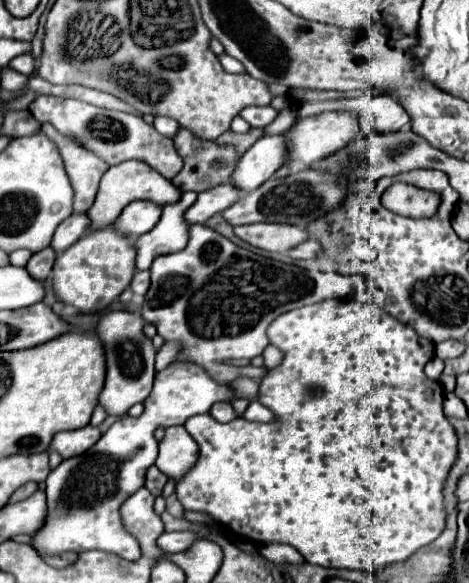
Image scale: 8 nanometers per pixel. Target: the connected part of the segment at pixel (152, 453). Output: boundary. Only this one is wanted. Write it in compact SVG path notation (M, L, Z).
M192 363L168 365L162 373L156 375L154 389L150 397L144 401L144 413L140 417L134 419L130 415L124 415L100 437L96 445L92 445L92 449L88 449L84 455L64 459L56 469L50 471L46 479L48 517L46 517L46 525L34 535L34 543L32 543L34 549L42 555L58 555L62 551L82 553L90 549L96 549L96 551L100 549L106 553L114 553L126 561L136 561L142 555L140 545L128 531L124 531L118 509L136 489L144 487L146 471L148 467L154 465L158 457L158 441L154 437L154 431L159 427L166 429L170 426L182 425L188 417L208 413L216 401L230 401L230 397L232 397L232 389L228 385L220 385L214 379L210 379L208 373L202 371L202 367L192 365Z

